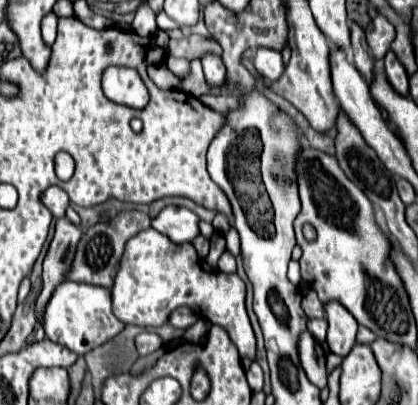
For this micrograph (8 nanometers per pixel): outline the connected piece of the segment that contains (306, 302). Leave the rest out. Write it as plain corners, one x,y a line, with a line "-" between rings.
312,288
303,293
301,306
308,317
320,317
325,314
324,305
320,303
317,293

